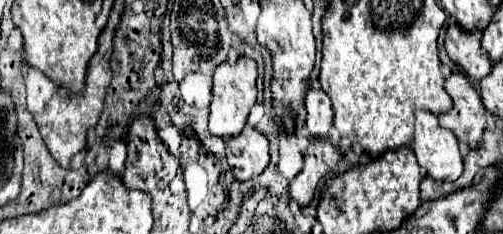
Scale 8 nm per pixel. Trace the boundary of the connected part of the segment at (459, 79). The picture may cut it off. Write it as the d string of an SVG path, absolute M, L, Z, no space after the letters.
M454 73L450 79L446 79L446 93L452 97L454 107L438 117L440 127L450 129L456 139L466 141L470 149L478 149L486 125L486 111L480 95L460 73Z

